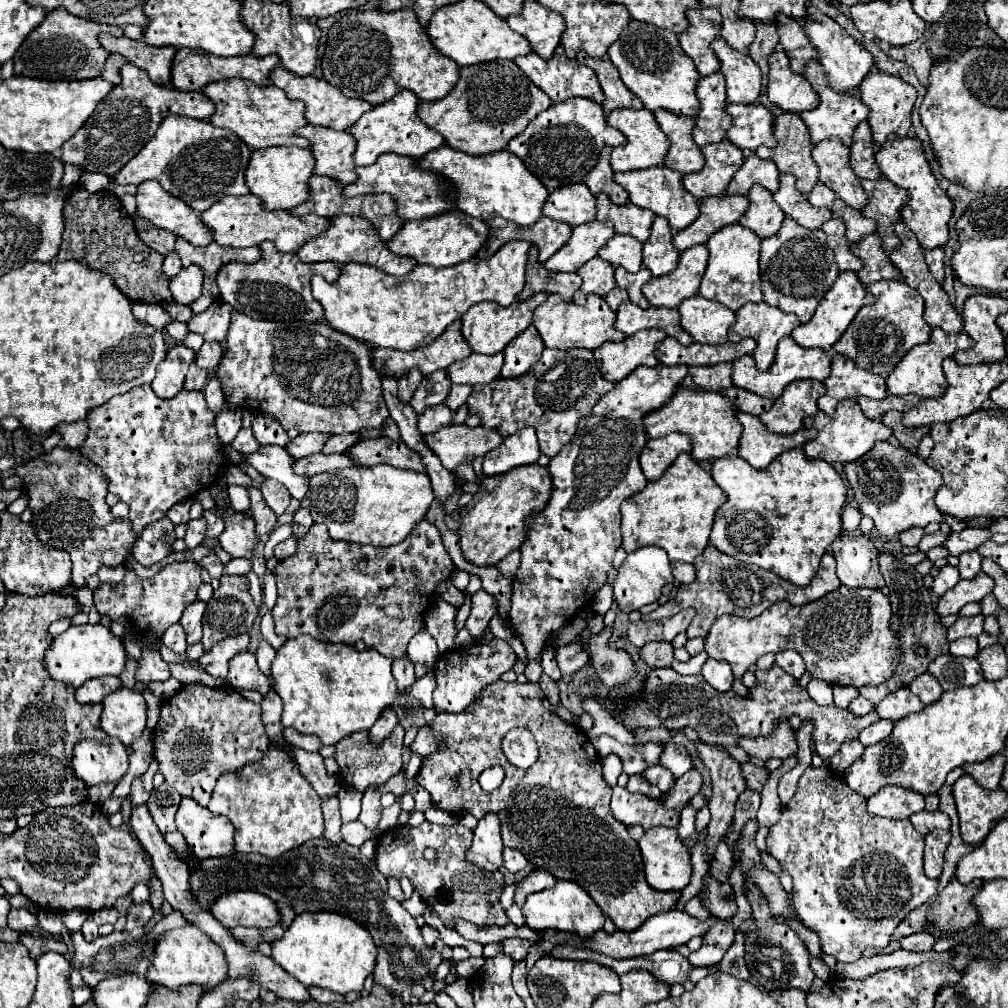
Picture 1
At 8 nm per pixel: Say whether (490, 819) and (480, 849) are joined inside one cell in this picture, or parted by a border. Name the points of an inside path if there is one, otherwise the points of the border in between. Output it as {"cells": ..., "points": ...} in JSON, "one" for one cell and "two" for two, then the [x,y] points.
{"cells":"one","points":[[484,847]]}

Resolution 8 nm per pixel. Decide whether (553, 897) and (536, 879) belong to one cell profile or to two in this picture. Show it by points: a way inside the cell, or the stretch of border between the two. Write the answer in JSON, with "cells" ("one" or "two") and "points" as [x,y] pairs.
{"cells":"two","points":[[522,905],[525,903],[527,896],[530,896],[535,892],[542,892],[547,888],[552,888],[557,883],[557,879]]}

